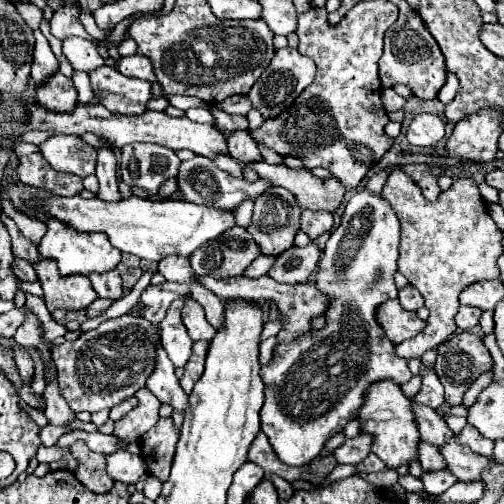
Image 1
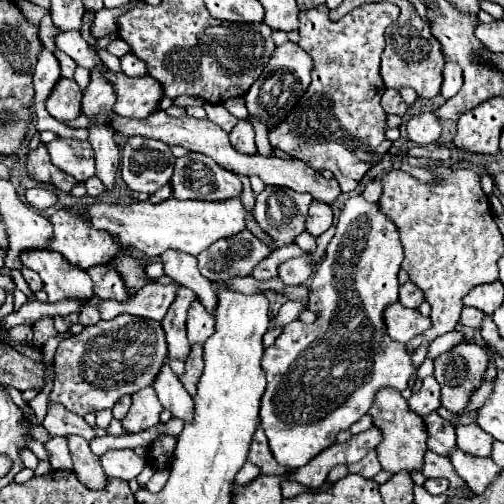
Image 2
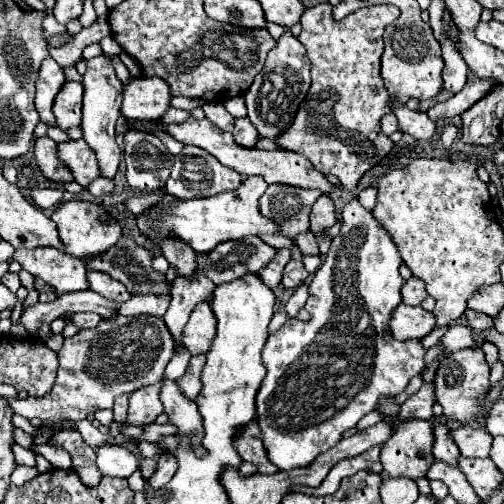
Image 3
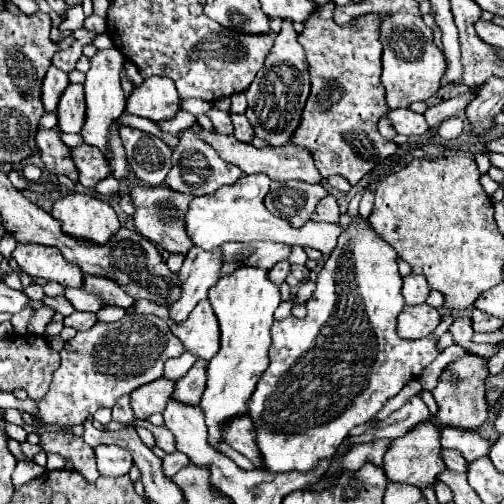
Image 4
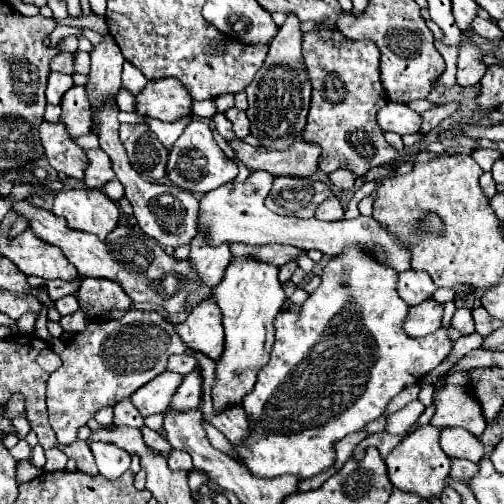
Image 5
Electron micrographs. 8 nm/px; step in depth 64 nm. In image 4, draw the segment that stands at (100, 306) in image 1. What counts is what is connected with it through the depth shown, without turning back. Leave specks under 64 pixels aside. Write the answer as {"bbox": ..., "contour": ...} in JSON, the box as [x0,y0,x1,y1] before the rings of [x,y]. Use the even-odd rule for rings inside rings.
{"bbox":[64,310,96,330],"contour":[[[76,310],[74,314],[64,318],[64,326],[72,326],[76,330],[88,330],[88,328],[92,328],[92,324],[96,324],[96,314],[94,312]]]}

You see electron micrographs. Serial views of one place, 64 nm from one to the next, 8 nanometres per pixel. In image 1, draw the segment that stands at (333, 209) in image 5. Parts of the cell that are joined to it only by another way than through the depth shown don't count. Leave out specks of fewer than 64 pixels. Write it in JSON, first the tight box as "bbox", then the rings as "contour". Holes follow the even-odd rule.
{"bbox":[302,210,334,240],"contour":[[[304,210],[302,212],[302,230],[312,238],[316,240],[322,232],[330,230],[334,220],[332,220],[332,212],[326,212],[326,210]]]}

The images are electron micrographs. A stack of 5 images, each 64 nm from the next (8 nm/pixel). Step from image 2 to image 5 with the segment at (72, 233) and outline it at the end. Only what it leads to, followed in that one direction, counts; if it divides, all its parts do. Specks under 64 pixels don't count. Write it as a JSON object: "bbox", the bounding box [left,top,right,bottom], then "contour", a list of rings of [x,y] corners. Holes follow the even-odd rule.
{"bbox":[52,188,120,240],"contour":[[[100,188],[58,192],[52,212],[56,216],[64,216],[70,228],[96,234],[100,240],[104,240],[118,226],[120,218],[116,202]]]}

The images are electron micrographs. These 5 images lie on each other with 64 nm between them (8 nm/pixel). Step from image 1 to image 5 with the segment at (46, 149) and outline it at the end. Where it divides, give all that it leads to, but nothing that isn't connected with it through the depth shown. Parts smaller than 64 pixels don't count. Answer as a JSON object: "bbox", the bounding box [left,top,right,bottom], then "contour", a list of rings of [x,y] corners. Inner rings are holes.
{"bbox":[84,148,116,188],"contour":[[[100,148],[88,150],[88,158],[90,158],[90,166],[84,176],[84,184],[88,188],[102,188],[104,184],[108,184],[110,180],[116,178],[116,174],[112,170],[112,160],[104,150],[100,150]]]}

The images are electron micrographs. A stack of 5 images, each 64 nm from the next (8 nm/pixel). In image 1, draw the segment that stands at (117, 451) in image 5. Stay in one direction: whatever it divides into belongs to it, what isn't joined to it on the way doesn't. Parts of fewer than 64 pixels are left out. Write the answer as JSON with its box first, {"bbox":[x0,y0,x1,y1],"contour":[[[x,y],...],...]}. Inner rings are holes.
{"bbox":[106,450,146,484],"contour":[[[118,450],[106,456],[106,472],[112,480],[120,480],[124,484],[136,484],[138,478],[146,472],[146,464],[142,456],[136,456],[128,450]]]}

